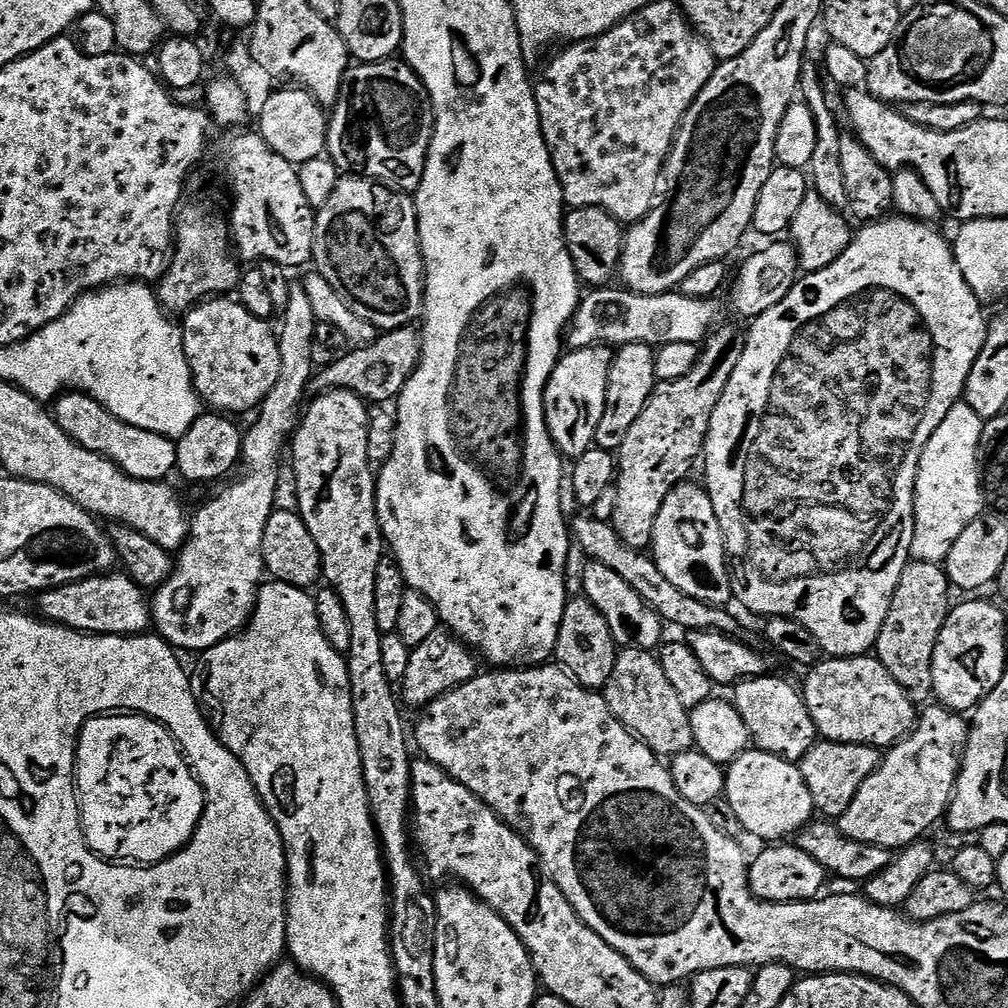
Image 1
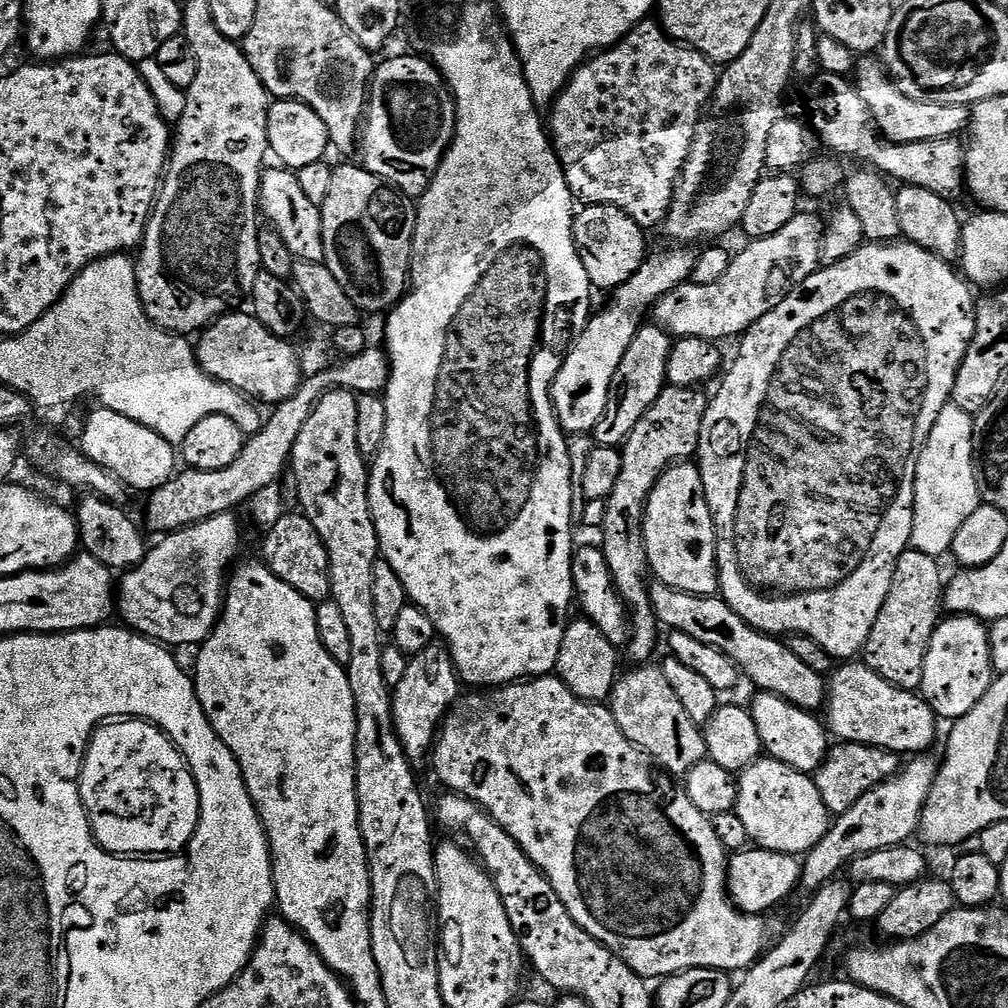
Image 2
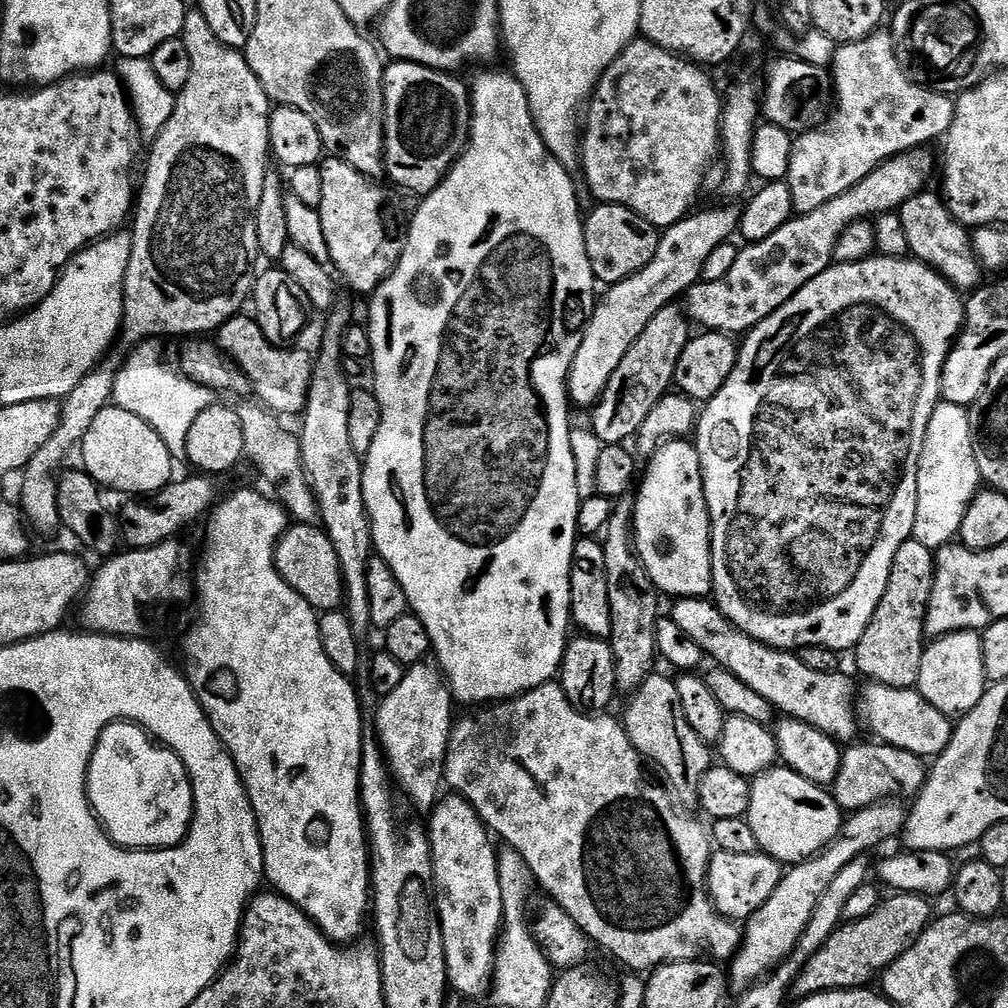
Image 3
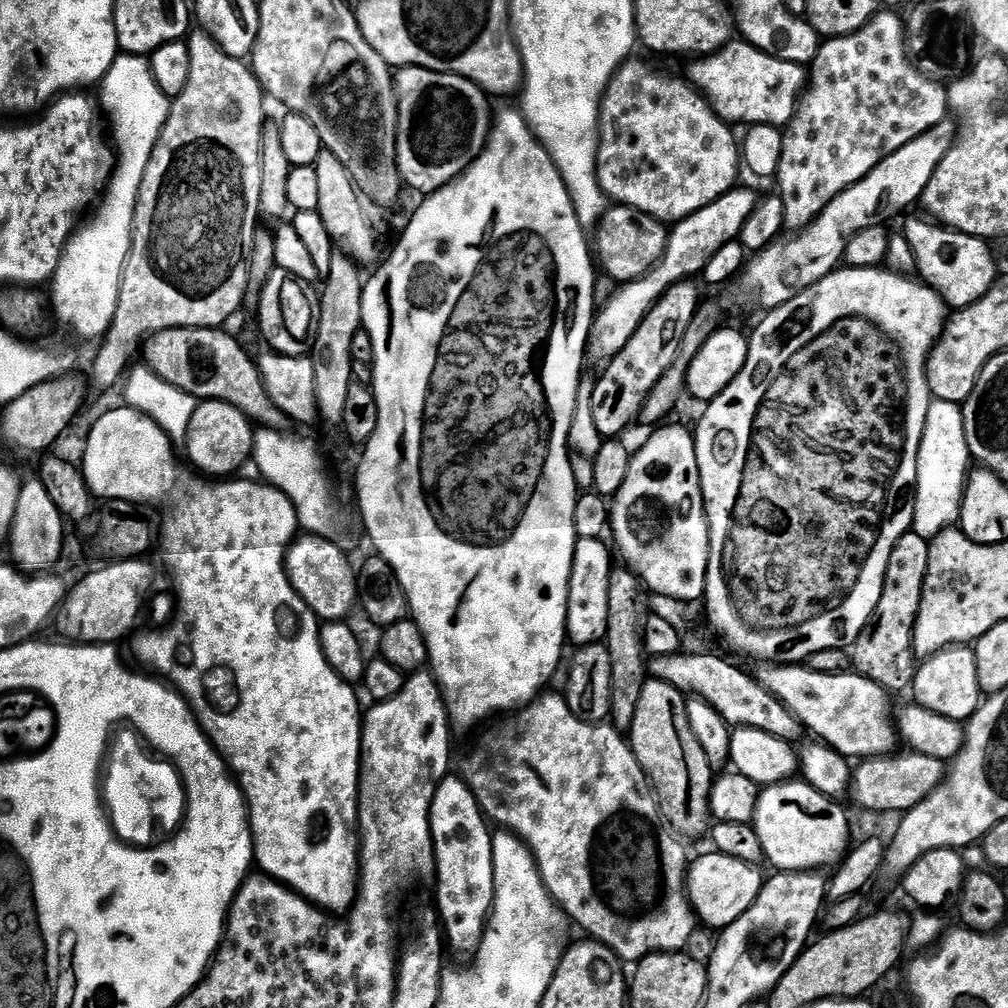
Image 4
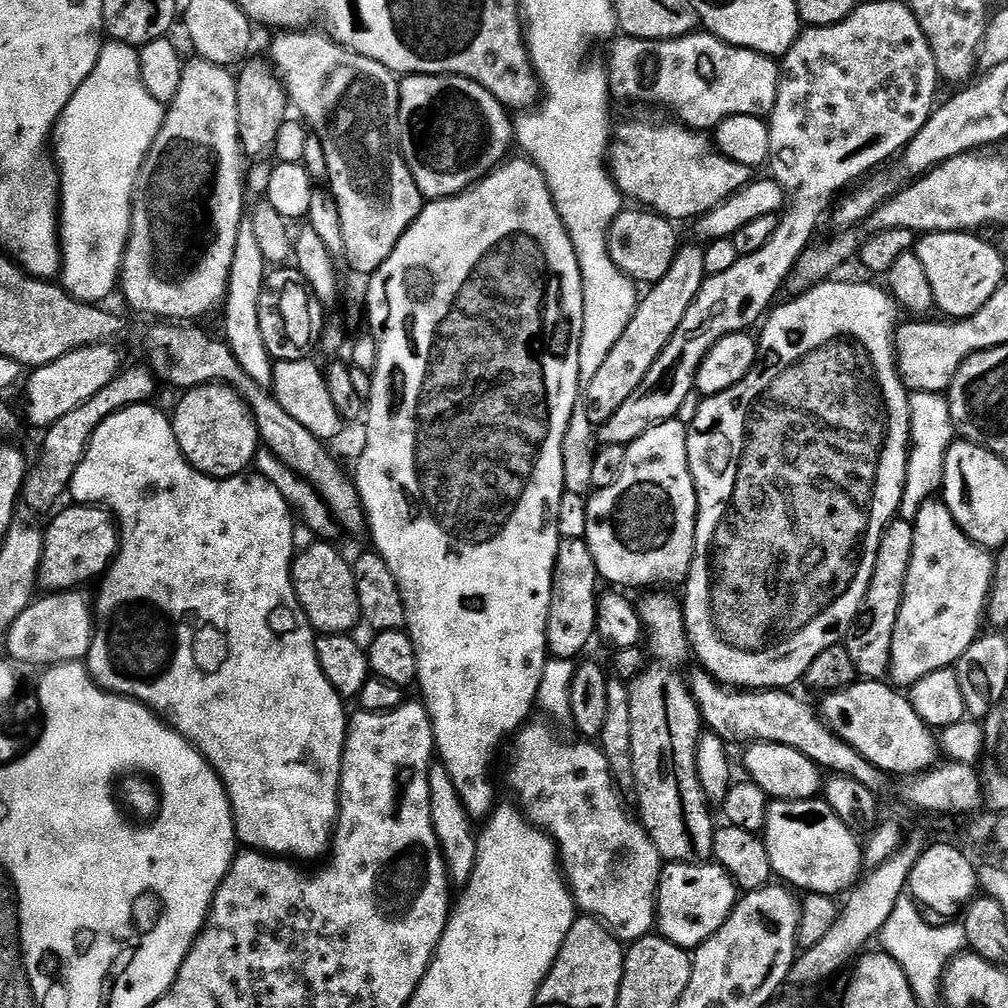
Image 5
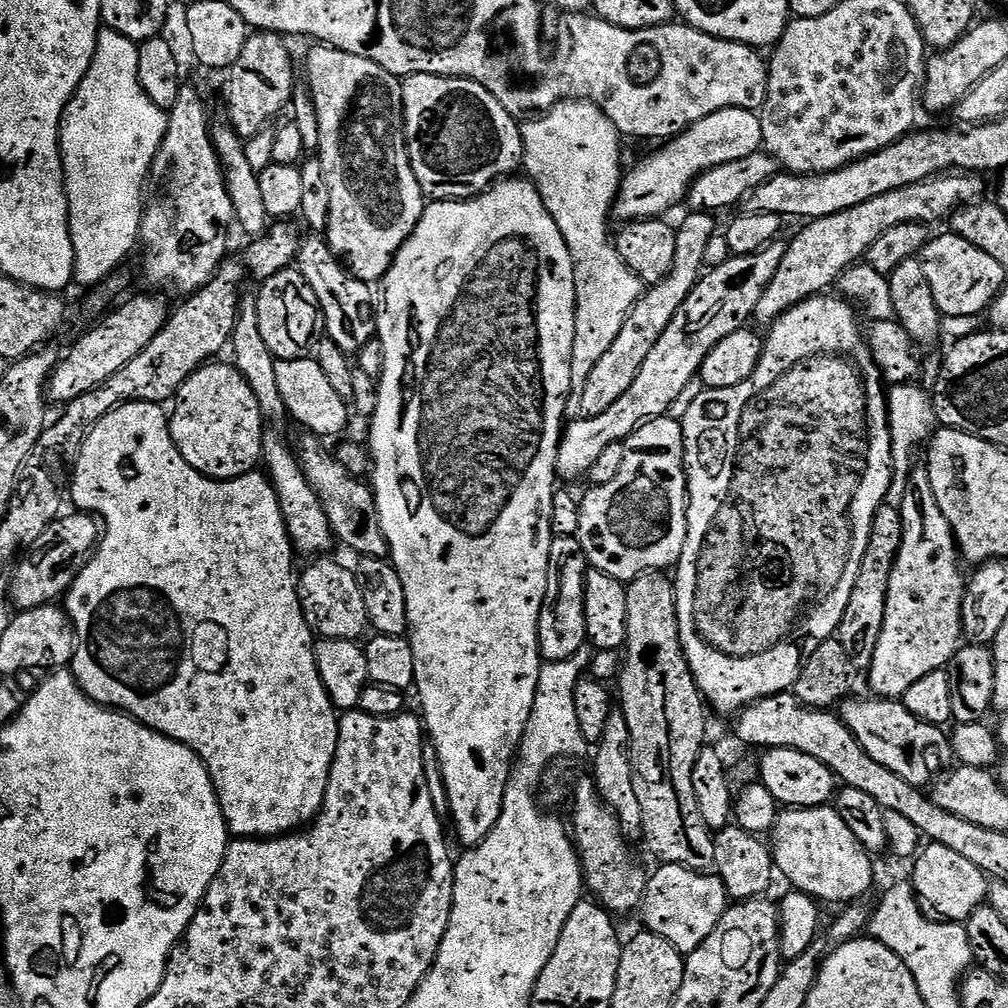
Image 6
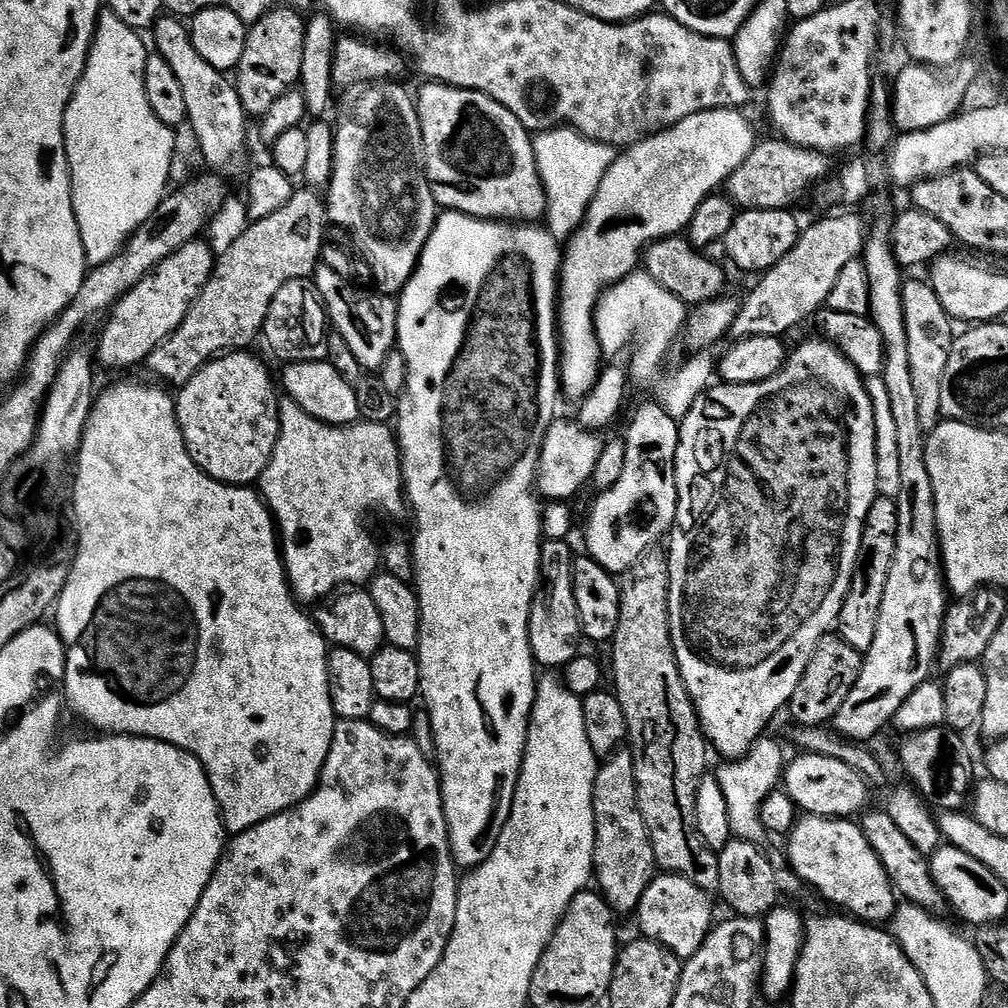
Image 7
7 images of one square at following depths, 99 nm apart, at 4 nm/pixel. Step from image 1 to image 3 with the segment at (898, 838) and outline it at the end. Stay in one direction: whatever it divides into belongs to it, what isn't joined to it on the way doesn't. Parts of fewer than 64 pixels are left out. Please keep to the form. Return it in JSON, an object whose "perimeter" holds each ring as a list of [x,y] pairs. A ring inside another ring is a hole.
{"perimeter":[[[885,802],[874,804],[860,812],[851,813],[841,823],[840,835],[823,852],[813,856],[810,860],[801,860],[799,864],[789,867],[781,875],[778,890],[774,890],[774,894],[770,894],[768,901],[752,916],[749,916],[746,921],[748,929],[746,927],[743,929],[741,946],[730,961],[730,967],[732,967],[732,972],[730,968],[731,983],[733,980],[740,987],[740,990],[747,989],[775,972],[792,955],[792,951],[796,949],[796,944],[804,937],[806,926],[810,922],[822,894],[826,894],[826,886],[830,886],[830,882],[834,882],[834,878],[838,878],[838,873],[846,866],[850,866],[850,862],[854,862],[859,856],[871,853],[871,848],[876,848],[879,844],[894,839],[895,836],[897,839],[903,833],[906,812],[905,809],[900,809],[900,806],[896,802]]]}

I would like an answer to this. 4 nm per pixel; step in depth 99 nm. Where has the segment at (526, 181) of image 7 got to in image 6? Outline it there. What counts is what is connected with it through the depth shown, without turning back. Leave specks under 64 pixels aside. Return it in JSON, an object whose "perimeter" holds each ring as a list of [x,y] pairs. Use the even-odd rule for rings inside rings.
{"perimeter":[[[414,74],[403,81],[403,86],[404,133],[408,135],[410,162],[425,197],[433,201],[470,200],[521,171],[521,125],[486,86],[458,76],[434,74]]]}

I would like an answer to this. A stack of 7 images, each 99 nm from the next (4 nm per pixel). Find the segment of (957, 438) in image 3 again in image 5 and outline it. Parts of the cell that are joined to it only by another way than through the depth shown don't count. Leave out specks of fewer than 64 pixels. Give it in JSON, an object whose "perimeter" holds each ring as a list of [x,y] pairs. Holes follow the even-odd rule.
{"perimeter":[[[912,392],[908,398],[912,415],[912,442],[908,449],[908,470],[899,519],[915,521],[925,511],[924,503],[944,486],[944,463],[954,443],[954,425],[947,399],[938,392]]]}

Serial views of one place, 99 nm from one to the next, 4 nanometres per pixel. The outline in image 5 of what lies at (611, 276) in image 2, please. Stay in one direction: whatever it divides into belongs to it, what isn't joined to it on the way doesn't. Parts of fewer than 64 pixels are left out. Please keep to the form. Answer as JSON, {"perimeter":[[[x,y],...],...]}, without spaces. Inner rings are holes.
{"perimeter":[[[621,210],[614,218],[608,227],[608,253],[622,274],[629,276],[637,285],[651,286],[664,277],[674,262],[678,251],[677,225],[651,210],[636,211],[640,212]]]}

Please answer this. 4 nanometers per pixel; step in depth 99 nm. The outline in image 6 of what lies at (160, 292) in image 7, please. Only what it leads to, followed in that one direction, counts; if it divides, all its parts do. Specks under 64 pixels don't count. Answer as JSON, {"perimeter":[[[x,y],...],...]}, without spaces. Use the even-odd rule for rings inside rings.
{"perimeter":[[[136,296],[118,308],[109,311],[101,319],[105,320],[82,337],[72,353],[65,355],[57,365],[48,381],[46,392],[60,406],[67,406],[74,398],[94,390],[102,382],[118,374],[118,370],[122,370],[126,362],[138,358],[138,354],[142,354],[142,350],[146,350],[146,346],[150,346],[150,342],[154,342],[156,335],[168,325],[170,307],[160,296]]]}

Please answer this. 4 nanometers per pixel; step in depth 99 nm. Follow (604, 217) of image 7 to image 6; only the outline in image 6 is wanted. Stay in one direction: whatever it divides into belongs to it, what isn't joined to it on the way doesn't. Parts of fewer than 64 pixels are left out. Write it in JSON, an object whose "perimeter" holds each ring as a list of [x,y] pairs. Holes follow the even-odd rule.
{"perimeter":[[[727,108],[726,110],[718,110],[718,114],[710,114],[704,118],[702,122],[698,122],[694,126],[690,126],[687,128],[687,130],[685,130],[685,132],[680,133],[679,136],[667,141],[667,143],[661,147],[664,148],[661,150],[661,152],[654,153],[653,156],[645,162],[645,164],[642,164],[638,168],[634,169],[633,172],[629,174],[629,176],[627,173],[627,175],[623,177],[619,193],[616,198],[616,203],[614,205],[615,219],[620,219],[620,222],[631,222],[634,220],[654,220],[663,217],[665,214],[668,214],[664,212],[670,211],[671,208],[683,198],[683,196],[685,199],[685,197],[689,195],[692,185],[695,184],[705,172],[711,171],[712,168],[718,168],[723,164],[731,164],[733,160],[737,160],[738,158],[746,158],[750,154],[759,152],[761,151],[763,143],[764,139],[762,138],[762,126],[760,125],[759,115],[757,115],[756,112],[747,112],[745,108]]]}

